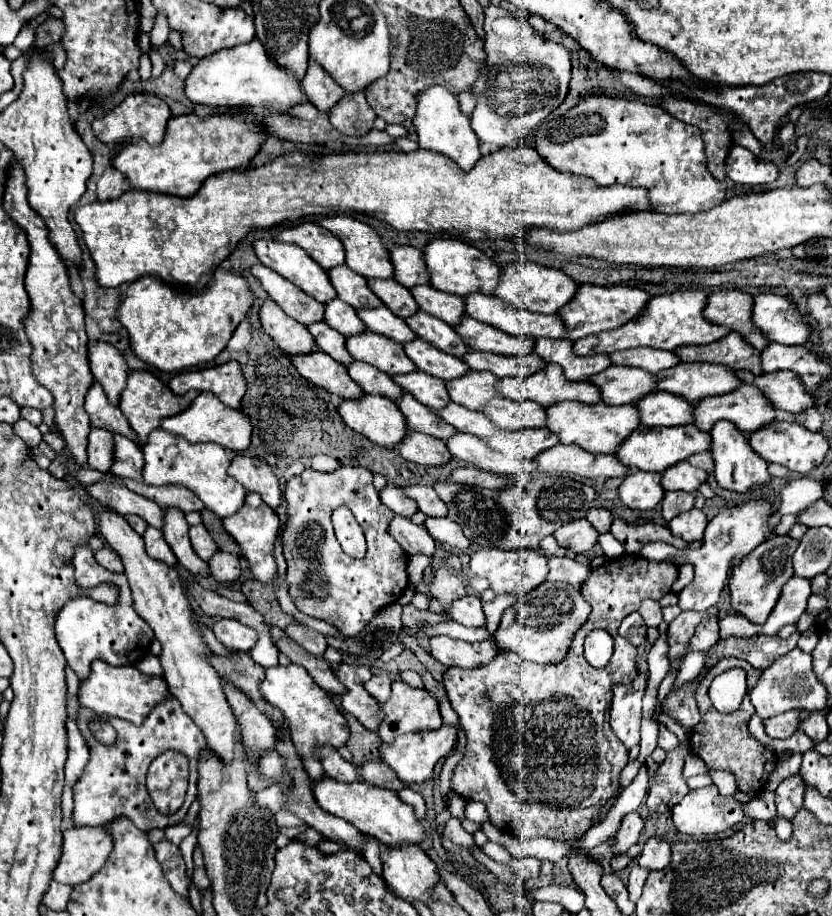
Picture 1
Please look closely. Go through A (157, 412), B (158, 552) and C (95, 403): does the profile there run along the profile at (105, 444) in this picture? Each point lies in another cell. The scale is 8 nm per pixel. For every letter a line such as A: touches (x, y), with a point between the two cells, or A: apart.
A: apart
B: apart
C: touches (102, 428)

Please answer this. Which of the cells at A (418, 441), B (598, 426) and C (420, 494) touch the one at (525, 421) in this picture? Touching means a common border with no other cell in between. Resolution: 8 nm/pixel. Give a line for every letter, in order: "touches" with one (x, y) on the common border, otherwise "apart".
A: apart
B: touches (545, 417)
C: apart

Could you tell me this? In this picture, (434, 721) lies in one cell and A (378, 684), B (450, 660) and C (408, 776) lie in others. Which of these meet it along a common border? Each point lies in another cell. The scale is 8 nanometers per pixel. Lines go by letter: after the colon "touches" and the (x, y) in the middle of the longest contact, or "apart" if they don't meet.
A: touches (389, 695)
B: apart
C: touches (412, 732)

